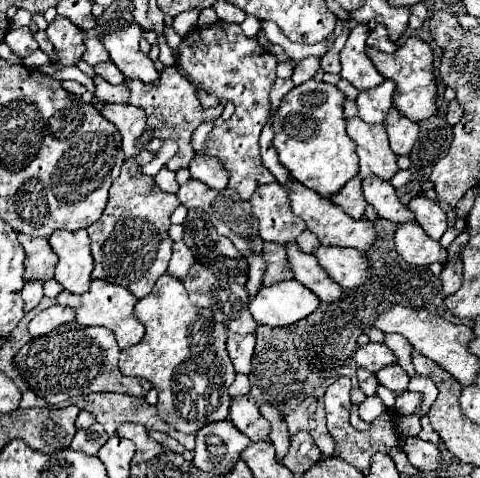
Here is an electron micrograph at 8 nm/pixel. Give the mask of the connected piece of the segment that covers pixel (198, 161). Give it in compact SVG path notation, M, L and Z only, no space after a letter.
M196 155L192 159L192 163L188 165L192 179L198 179L202 183L206 183L210 189L224 189L228 183L228 173L222 167L222 163L216 157L210 155Z

